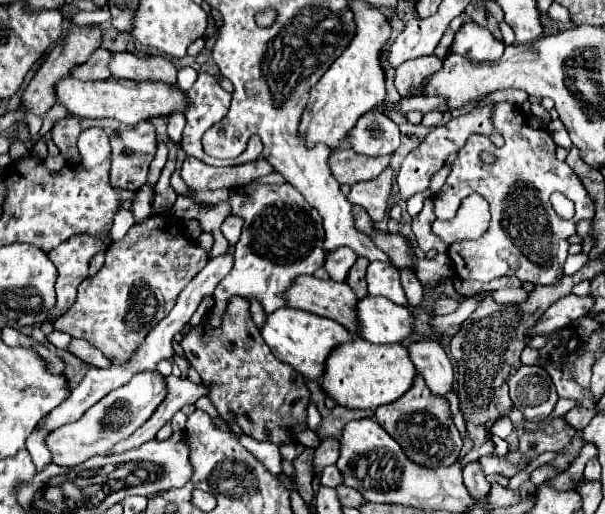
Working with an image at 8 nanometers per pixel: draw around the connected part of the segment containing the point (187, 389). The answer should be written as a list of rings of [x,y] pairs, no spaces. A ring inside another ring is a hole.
[[[175,375],[165,377],[167,381],[167,397],[163,399],[163,403],[159,405],[159,409],[151,415],[151,419],[141,425],[129,439],[119,441],[109,453],[123,453],[135,447],[141,447],[143,443],[155,439],[157,431],[171,421],[171,417],[181,411],[185,405],[193,405],[201,395],[207,395],[207,387],[205,385],[195,385],[189,379],[181,379]]]

